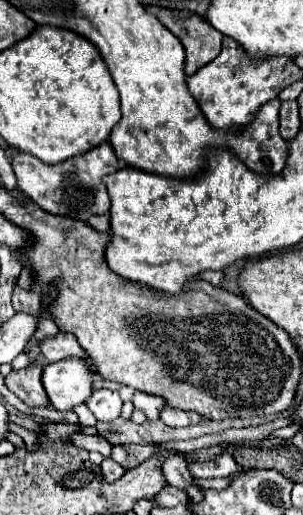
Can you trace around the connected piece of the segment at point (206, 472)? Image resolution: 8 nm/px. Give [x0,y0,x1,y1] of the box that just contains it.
[189,453,239,479]

